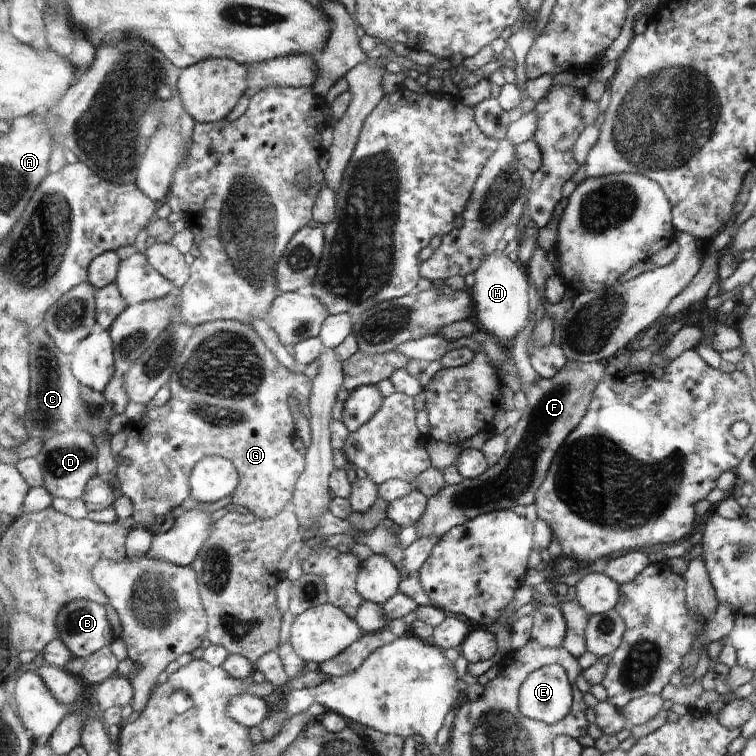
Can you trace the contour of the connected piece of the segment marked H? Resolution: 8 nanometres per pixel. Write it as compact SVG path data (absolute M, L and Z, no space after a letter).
M503 253L488 254L480 268L474 273L474 286L469 289L473 295L475 317L498 343L512 340L528 324L528 280L524 272Z

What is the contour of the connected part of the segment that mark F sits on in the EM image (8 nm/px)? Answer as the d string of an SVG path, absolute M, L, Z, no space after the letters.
M567 360L552 378L541 377L536 384L524 388L528 407L523 410L514 433L507 438L507 449L502 458L496 464L490 464L482 476L463 480L460 484L447 484L438 494L431 496L426 511L416 522L419 536L442 538L455 526L463 525L482 514L512 509L518 504L532 505L540 484L544 482L542 477L546 476L558 448L584 418L592 400L592 392L600 382L604 382L604 377L607 377L604 363Z

